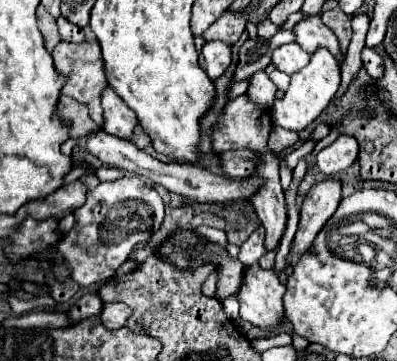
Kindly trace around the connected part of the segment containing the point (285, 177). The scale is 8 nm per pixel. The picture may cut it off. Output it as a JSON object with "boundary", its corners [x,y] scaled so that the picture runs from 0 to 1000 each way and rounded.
{"boundary":[[[700,427],[700,438],[703,438],[703,479],[705,479],[705,501],[708,501],[708,515],[713,529],[718,532],[736,501],[736,471],[730,471],[718,449],[718,432],[713,432],[710,427]]]}

